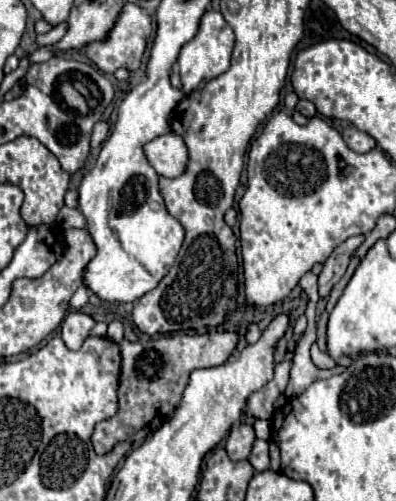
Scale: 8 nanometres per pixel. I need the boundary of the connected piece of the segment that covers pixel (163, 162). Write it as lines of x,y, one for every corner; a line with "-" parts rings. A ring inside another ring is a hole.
167,134
145,144
145,156
149,164
165,178
177,178
187,170
189,150
181,136

